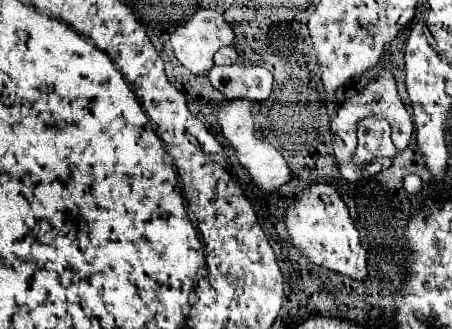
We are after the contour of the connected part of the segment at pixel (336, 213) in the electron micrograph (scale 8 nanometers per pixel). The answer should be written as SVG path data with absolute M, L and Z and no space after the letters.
M309 184L301 192L295 194L293 204L285 212L285 228L289 232L289 242L293 248L297 248L311 264L325 264L325 268L345 274L355 280L367 278L367 252L363 250L359 242L359 232L353 226L353 220L349 216L349 210L337 190L331 184Z

